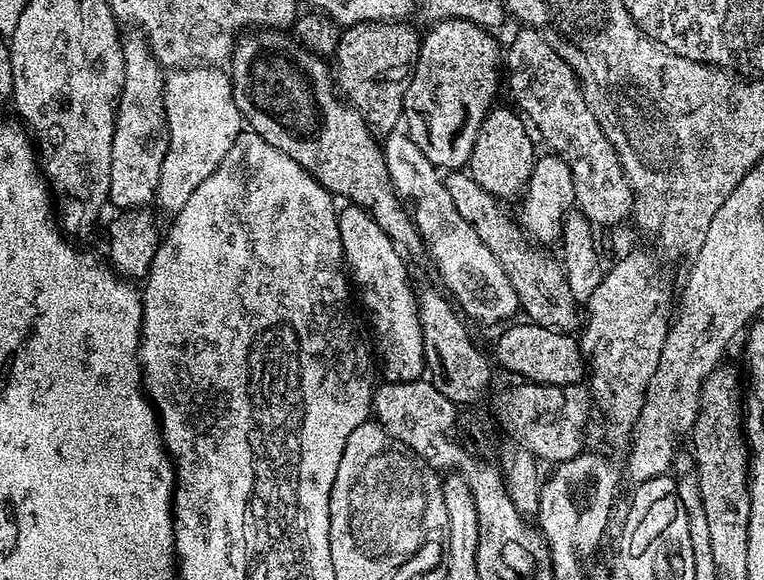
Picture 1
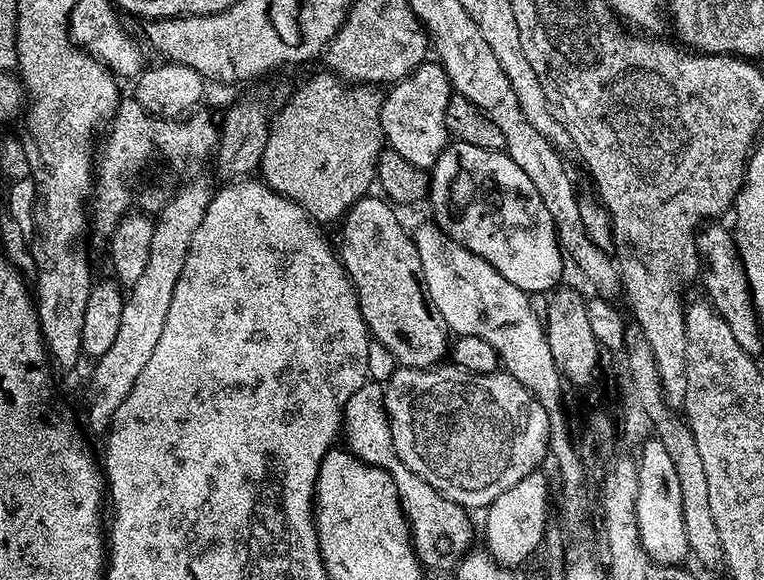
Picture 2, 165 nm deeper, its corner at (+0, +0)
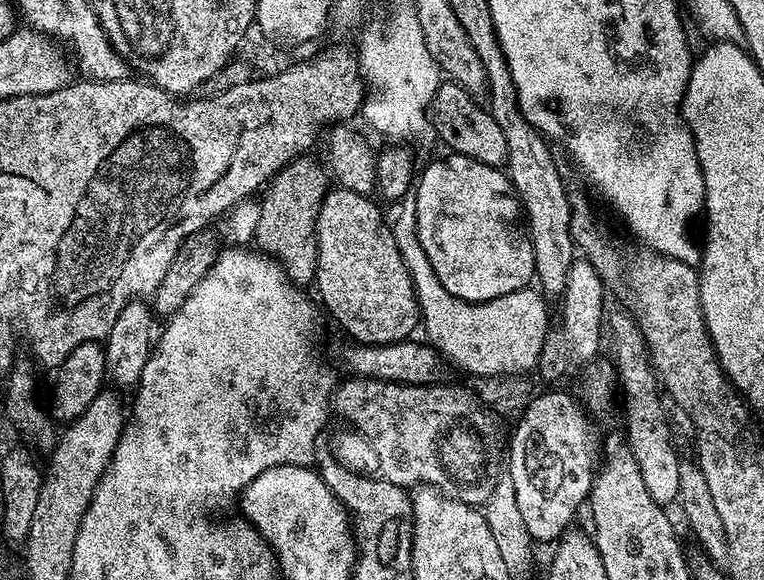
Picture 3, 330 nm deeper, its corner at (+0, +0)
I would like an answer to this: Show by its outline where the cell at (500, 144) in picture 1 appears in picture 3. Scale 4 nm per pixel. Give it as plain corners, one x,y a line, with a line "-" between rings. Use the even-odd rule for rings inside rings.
442,82
432,99
430,124
440,135
445,149
457,156
469,156
478,162
486,162
486,166
504,168
508,163
506,150
506,134
502,134
502,126
493,118
491,111
475,95
472,95
458,83

